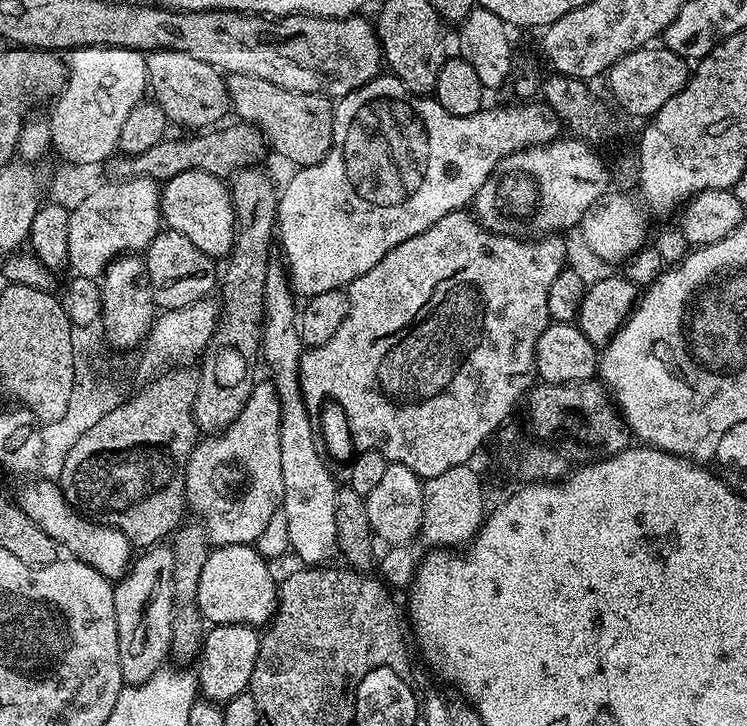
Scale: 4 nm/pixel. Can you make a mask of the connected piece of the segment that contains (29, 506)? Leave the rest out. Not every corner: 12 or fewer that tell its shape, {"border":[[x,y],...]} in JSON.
{"border":[[32,478],[21,510],[61,549],[115,582],[134,546]]}

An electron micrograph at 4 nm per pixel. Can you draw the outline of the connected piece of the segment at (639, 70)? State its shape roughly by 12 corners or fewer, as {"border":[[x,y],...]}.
{"border":[[645,46],[606,81],[632,116],[650,118],[688,84],[687,59]]}

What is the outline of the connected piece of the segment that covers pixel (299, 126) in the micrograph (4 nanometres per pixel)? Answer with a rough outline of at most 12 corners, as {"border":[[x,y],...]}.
{"border":[[227,77],[235,119],[292,166],[332,145],[333,97]]}

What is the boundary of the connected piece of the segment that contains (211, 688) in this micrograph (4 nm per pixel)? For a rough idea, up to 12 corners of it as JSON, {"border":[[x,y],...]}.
{"border":[[216,624],[198,657],[201,695],[225,704],[247,691],[261,633]]}

